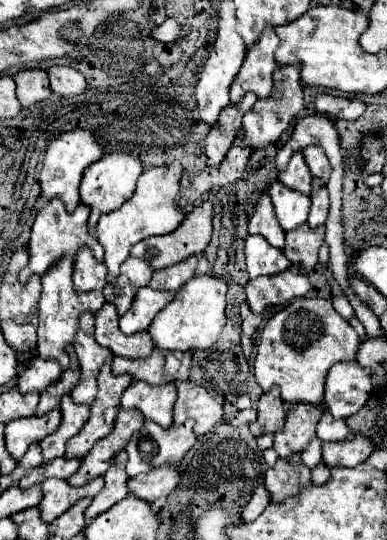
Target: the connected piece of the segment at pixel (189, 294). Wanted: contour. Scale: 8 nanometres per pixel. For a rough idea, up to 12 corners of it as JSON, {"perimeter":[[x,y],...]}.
{"perimeter":[[190,279],[156,315],[156,349],[210,349],[226,323],[226,283]]}

